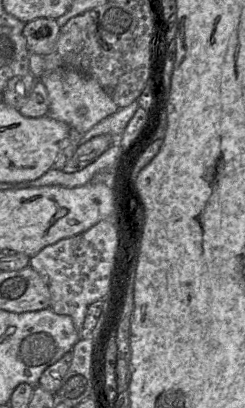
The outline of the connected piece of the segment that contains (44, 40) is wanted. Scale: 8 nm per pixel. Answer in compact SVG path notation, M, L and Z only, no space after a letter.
M37 18L26 22L22 34L29 53L45 56L52 52L60 27L52 18Z

